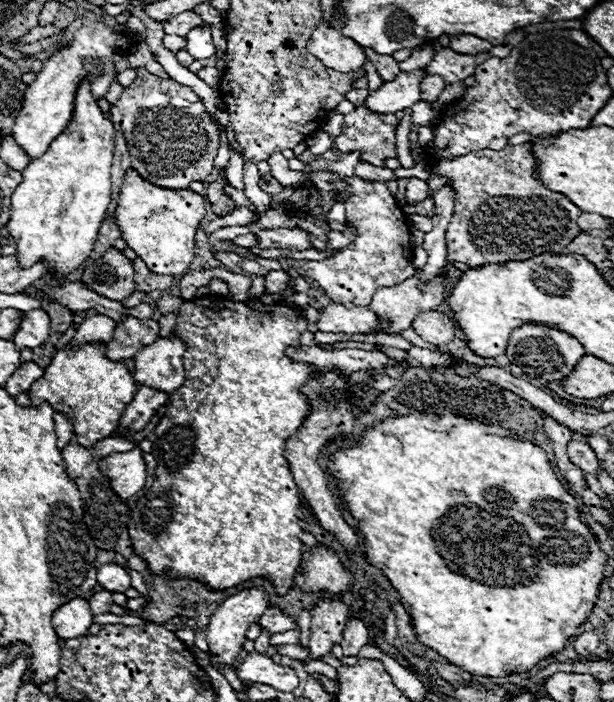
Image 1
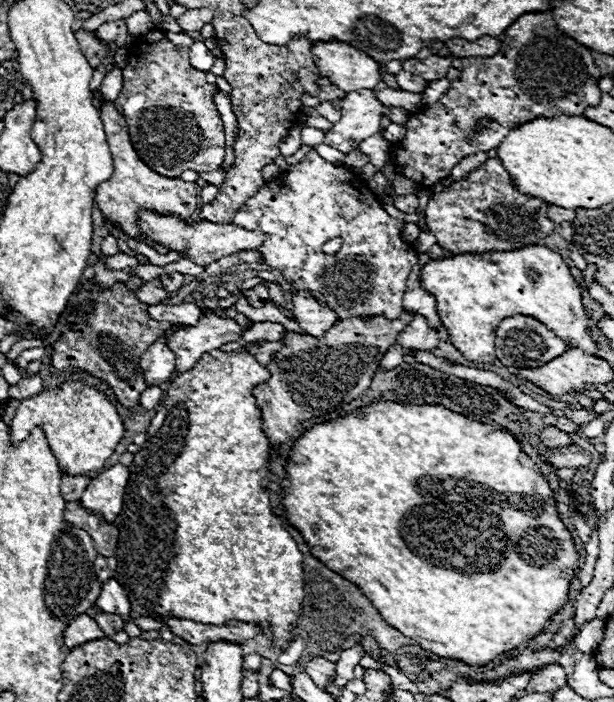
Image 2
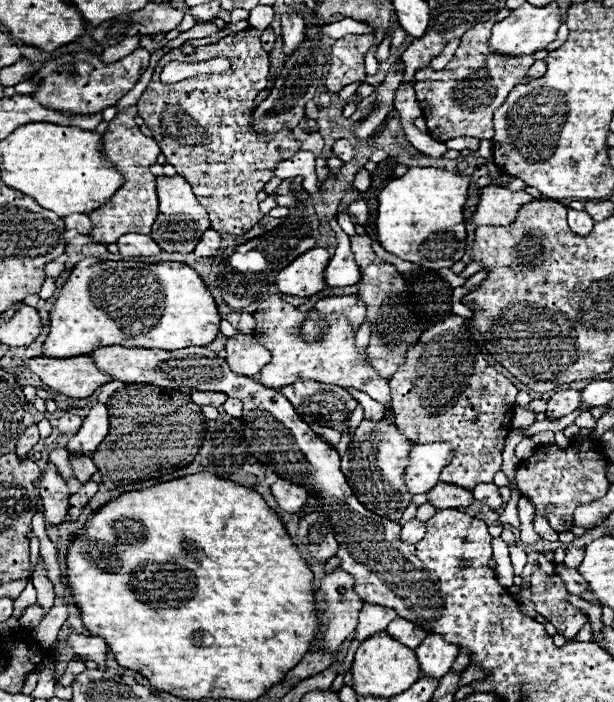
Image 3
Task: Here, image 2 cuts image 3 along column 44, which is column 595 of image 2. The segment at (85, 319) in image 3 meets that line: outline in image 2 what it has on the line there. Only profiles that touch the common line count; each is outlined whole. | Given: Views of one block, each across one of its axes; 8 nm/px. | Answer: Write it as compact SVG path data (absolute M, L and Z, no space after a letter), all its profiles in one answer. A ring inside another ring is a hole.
M526 246L526 248L520 248L520 250L514 250L514 252L487 252L482 254L456 254L452 258L444 258L444 260L432 260L430 264L426 264L422 268L422 284L428 292L432 292L432 296L436 296L436 302L438 302L438 316L440 320L444 322L448 334L450 334L450 342L460 350L460 354L472 362L494 362L496 360L496 348L494 348L494 334L496 334L496 328L500 324L500 320L504 320L504 316L516 316L516 312L524 312L524 316L536 316L536 320L540 320L542 324L546 324L548 328L552 328L552 332L556 332L556 336L560 336L570 348L580 348L588 354L594 354L598 352L598 342L590 336L590 316L586 314L586 308L582 304L582 288L580 284L574 280L574 276L570 274L570 268L568 264L564 262L564 258L560 256L560 252L554 252L552 248L546 248L546 246Z

